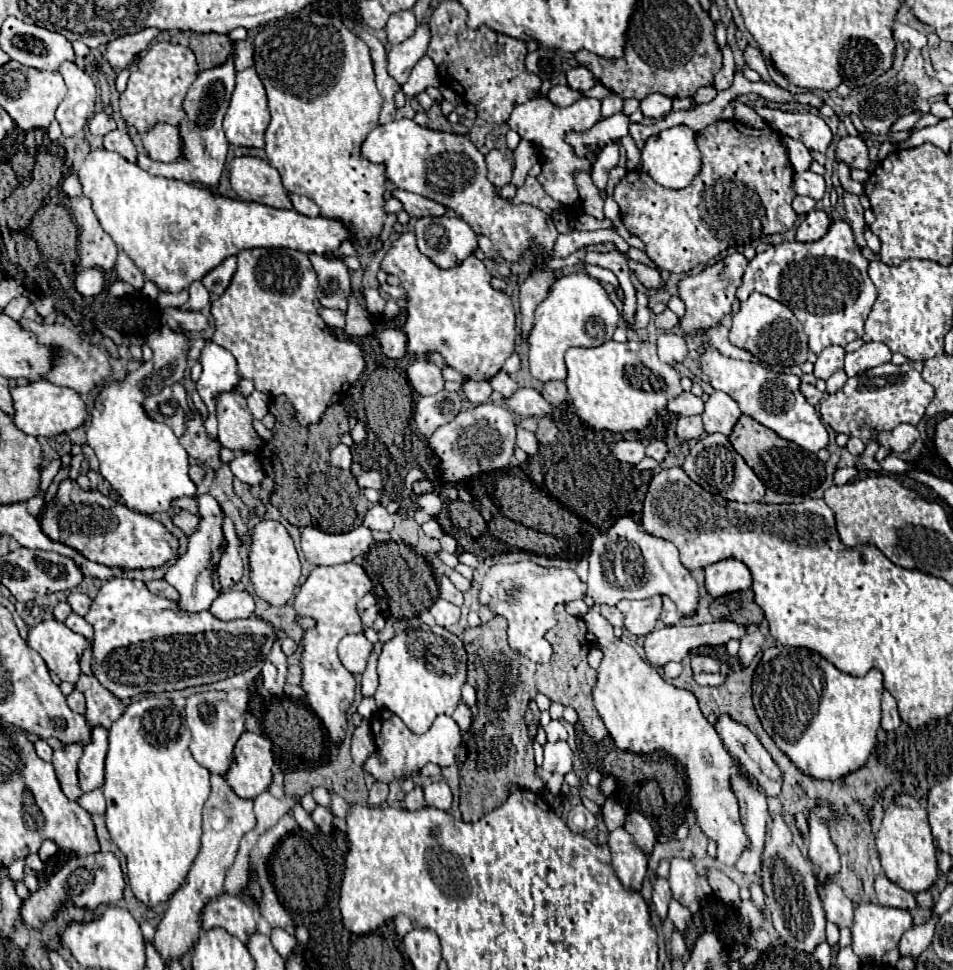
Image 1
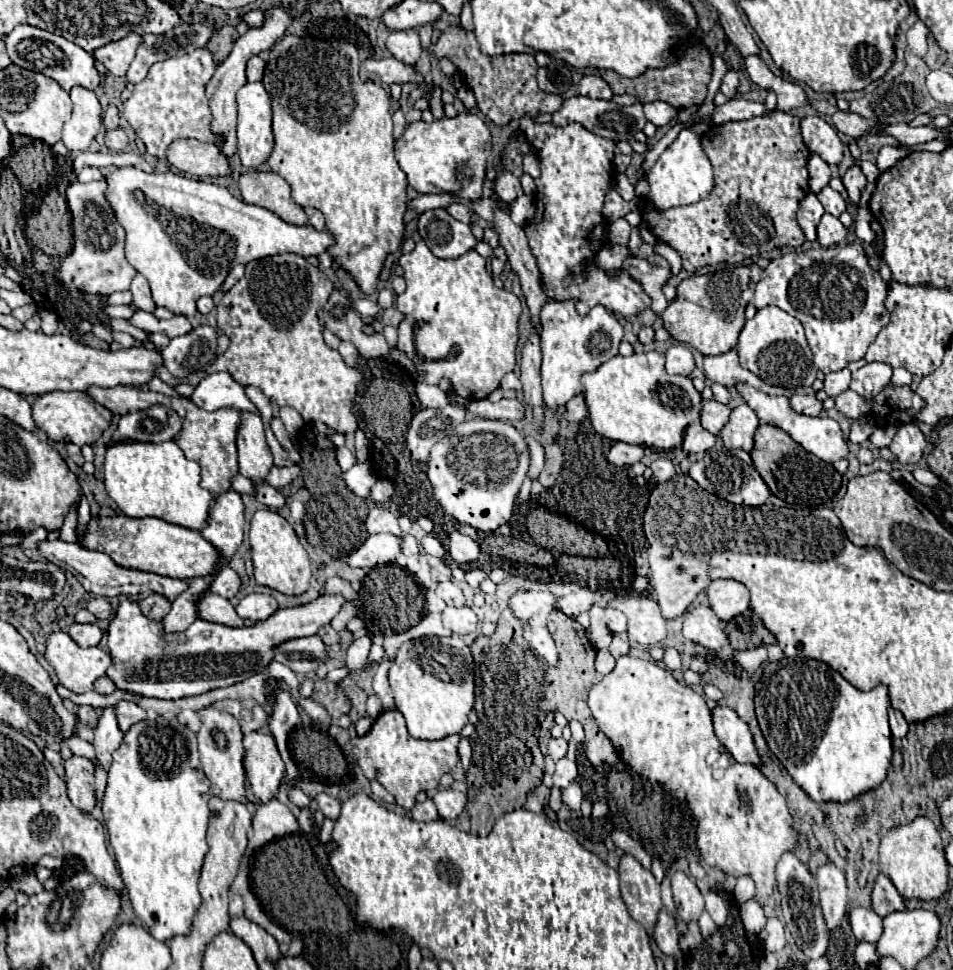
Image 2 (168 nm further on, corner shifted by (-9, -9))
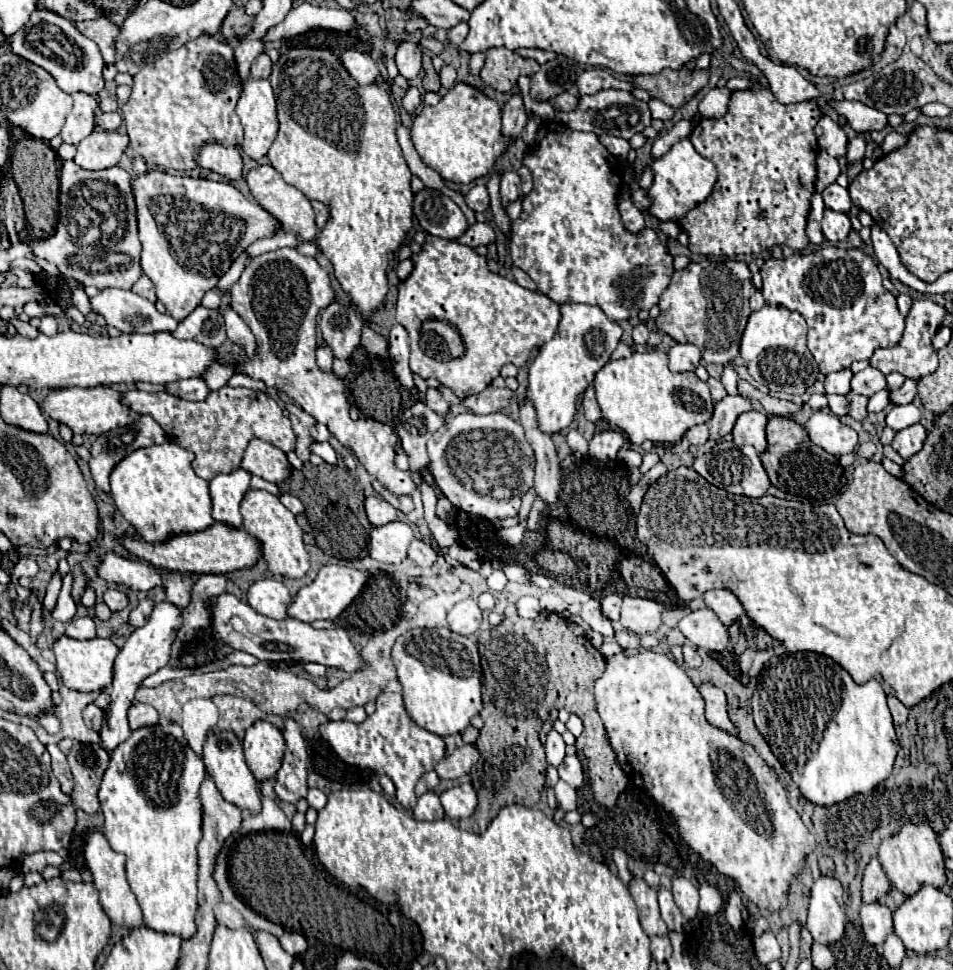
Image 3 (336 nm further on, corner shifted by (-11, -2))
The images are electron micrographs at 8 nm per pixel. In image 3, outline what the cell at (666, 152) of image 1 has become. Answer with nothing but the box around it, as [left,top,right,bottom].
[647,138,717,220]

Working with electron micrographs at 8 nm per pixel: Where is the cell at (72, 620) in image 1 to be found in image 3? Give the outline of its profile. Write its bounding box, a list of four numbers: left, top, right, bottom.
[65,616,95,640]

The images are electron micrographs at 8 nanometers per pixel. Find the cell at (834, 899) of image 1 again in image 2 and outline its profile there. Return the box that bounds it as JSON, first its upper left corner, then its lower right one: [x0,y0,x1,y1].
[849,907,883,943]

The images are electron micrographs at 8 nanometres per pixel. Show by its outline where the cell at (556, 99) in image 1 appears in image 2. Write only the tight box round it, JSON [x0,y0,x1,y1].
[552,97,647,141]

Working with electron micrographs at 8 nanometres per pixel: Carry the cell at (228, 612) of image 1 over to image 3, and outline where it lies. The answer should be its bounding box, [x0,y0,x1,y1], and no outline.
[247,580,291,620]

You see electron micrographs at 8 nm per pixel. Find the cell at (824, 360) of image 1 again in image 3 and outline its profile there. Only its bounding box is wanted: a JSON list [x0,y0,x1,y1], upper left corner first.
[825,368,853,396]

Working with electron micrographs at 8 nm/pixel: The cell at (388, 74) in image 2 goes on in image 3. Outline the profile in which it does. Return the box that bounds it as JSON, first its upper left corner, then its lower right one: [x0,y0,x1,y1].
[341,50,379,84]

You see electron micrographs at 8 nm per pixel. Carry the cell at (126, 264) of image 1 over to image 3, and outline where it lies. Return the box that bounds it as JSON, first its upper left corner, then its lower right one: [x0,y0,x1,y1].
[131,274,155,302]

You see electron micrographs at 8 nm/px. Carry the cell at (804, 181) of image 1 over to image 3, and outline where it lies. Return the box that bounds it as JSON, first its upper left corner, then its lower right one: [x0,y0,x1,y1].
[823,182,851,212]

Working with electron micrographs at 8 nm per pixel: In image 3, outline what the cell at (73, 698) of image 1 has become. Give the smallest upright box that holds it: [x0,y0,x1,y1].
[83,704,105,732]

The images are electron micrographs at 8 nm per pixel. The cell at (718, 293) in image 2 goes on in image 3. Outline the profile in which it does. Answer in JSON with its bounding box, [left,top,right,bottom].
[657,260,757,364]

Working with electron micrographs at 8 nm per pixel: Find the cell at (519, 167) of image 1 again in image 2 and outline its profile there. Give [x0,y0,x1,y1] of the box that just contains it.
[509,197,533,227]

